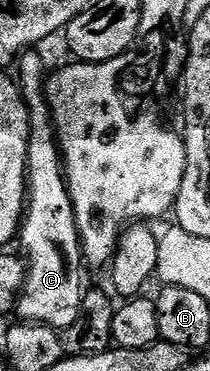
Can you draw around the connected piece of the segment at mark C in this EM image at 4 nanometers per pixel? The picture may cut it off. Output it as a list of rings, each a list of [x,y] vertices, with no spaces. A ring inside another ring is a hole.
[[[28,50],[18,57],[19,76],[17,83],[19,93],[23,96],[25,106],[29,110],[29,154],[27,155],[27,206],[23,223],[17,237],[23,243],[22,255],[25,257],[27,277],[23,290],[19,293],[17,316],[20,321],[29,324],[44,324],[56,330],[73,326],[77,322],[77,314],[81,310],[81,302],[85,285],[83,285],[83,246],[79,242],[77,218],[73,210],[71,195],[67,189],[67,178],[63,170],[63,151],[59,148],[59,135],[55,132],[55,122],[47,107],[47,78],[49,67],[38,56],[38,51]]]

